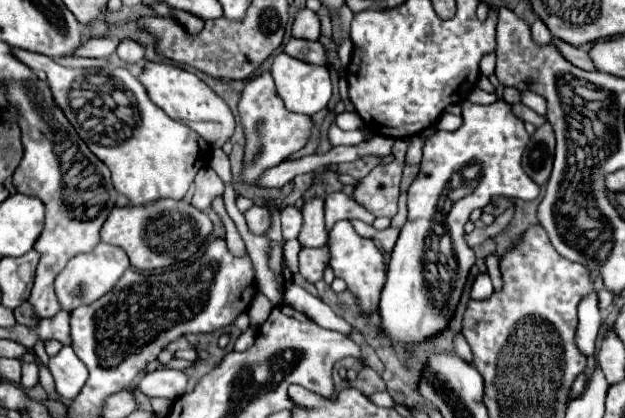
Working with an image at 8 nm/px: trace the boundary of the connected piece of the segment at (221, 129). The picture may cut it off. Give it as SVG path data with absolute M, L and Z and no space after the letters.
M147 61L143 65L139 81L143 83L143 87L147 89L151 101L157 107L161 107L171 119L189 125L193 131L199 131L199 135L205 141L209 141L211 147L221 147L233 135L235 117L233 117L231 109L195 73L189 73L189 71L185 71L181 67L175 67L171 63L153 63L153 61Z

